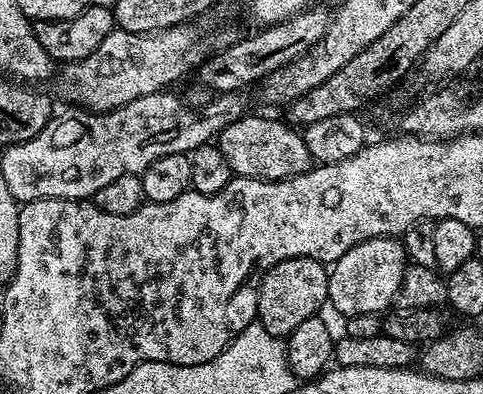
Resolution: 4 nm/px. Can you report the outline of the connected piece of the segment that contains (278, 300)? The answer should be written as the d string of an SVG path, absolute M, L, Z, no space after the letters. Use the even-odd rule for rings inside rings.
M297 256L288 258L284 262L276 262L262 275L262 285L258 288L258 315L257 323L268 330L268 334L279 338L289 337L300 322L319 315L328 300L328 278L330 277L327 265L312 258Z

